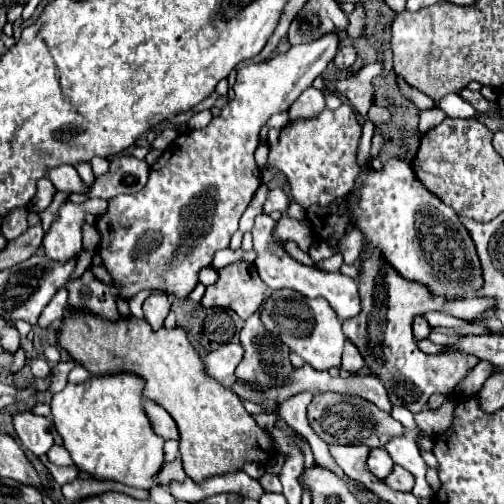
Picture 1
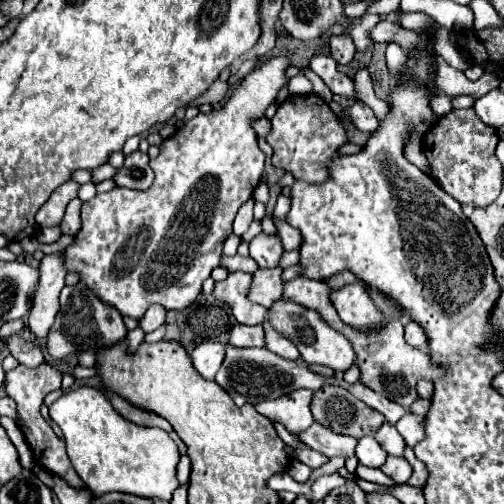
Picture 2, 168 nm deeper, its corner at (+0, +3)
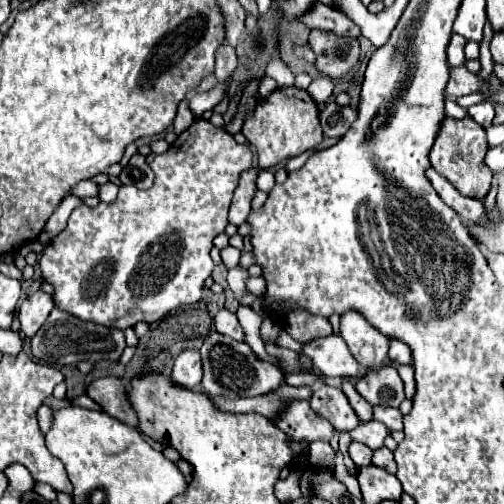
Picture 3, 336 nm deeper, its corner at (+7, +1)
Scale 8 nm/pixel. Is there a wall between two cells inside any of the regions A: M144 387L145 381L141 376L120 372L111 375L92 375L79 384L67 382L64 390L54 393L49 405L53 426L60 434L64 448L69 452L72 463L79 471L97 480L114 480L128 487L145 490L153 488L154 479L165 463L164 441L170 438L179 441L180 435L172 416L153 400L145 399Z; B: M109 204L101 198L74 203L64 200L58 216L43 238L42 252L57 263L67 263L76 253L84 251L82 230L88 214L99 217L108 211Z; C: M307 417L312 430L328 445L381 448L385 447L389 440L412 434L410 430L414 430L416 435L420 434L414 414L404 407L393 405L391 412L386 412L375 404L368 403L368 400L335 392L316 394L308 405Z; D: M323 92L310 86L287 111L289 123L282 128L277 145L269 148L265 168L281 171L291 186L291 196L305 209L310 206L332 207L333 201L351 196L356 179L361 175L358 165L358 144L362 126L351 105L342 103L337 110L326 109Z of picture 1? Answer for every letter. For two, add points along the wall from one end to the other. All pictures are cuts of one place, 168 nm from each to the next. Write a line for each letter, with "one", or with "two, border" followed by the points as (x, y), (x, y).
A: two, border (145, 399), (143, 401), (143, 409), (151, 423), (152, 430), (164, 440)
B: one
C: two, border (391, 412), (390, 414), (404, 428), (406, 433)
D: two, border (325, 109), (315, 117), (296, 119), (289, 122)

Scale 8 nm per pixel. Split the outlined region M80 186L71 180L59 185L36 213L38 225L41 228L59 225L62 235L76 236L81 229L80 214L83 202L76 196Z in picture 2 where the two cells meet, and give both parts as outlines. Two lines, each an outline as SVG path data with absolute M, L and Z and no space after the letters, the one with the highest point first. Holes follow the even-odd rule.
M68 181L59 185L50 195L48 201L40 207L38 213L35 215L36 222L41 228L54 227L54 225L59 225L66 206L68 202L75 199L76 193L78 193L78 188L81 185L76 183L76 181Z
M78 197L68 202L62 220L59 223L62 235L76 236L78 231L80 231L82 204L83 202Z

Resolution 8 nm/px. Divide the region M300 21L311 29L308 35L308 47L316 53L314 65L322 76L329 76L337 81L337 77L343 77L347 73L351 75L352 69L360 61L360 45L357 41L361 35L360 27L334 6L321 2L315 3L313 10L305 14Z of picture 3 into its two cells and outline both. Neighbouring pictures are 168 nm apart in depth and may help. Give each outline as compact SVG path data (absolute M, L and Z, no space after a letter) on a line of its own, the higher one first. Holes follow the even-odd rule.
M315 3L313 10L304 15L300 21L311 30L332 31L333 34L350 39L358 39L361 35L360 27L353 23L340 10L325 3Z
M313 29L308 35L308 43L308 47L316 53L316 63L314 63L316 69L322 76L329 76L334 81L338 80L337 77L343 77L347 73L351 75L352 69L360 61L360 45L357 39L340 37L332 31Z

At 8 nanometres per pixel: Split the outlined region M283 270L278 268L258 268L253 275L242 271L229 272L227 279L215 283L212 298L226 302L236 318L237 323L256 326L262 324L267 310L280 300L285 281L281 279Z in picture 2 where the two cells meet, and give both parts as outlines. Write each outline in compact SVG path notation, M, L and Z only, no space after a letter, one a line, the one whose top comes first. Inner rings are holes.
M258 268L252 275L248 297L252 302L269 310L273 303L280 300L285 281L281 279L283 270L278 268Z
M242 271L229 272L227 279L215 283L212 298L226 302L236 318L237 323L256 326L262 324L267 310L252 302L248 297L248 289L252 275Z

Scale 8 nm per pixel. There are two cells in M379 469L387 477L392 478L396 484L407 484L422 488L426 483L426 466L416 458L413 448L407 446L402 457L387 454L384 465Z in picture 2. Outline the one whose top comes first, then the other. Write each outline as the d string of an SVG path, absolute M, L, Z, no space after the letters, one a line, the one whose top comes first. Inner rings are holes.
M406 446L403 457L405 457L406 461L408 461L413 468L413 474L410 479L408 479L407 485L422 488L427 479L426 466L423 465L418 458L416 458L413 448Z
M387 454L386 461L382 467L379 467L383 473L394 480L396 484L407 484L408 479L413 474L413 468L405 457L393 456Z

